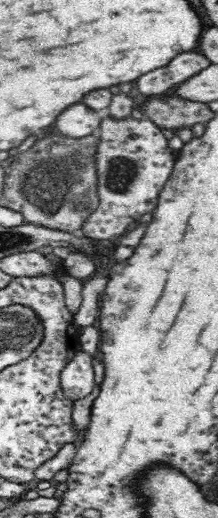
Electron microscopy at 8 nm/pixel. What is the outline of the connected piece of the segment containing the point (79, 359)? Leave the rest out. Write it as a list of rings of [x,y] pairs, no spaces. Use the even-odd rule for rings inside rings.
[[[80,350],[61,371],[61,388],[68,399],[78,401],[92,393],[95,386],[92,360],[90,354]]]

